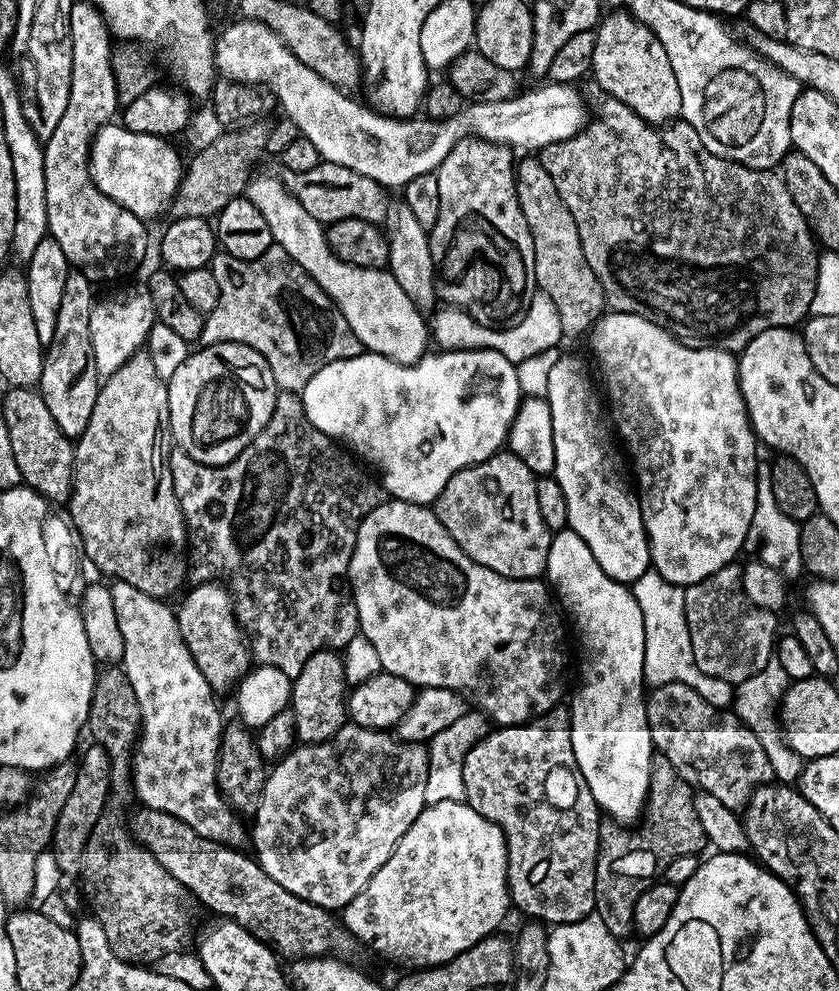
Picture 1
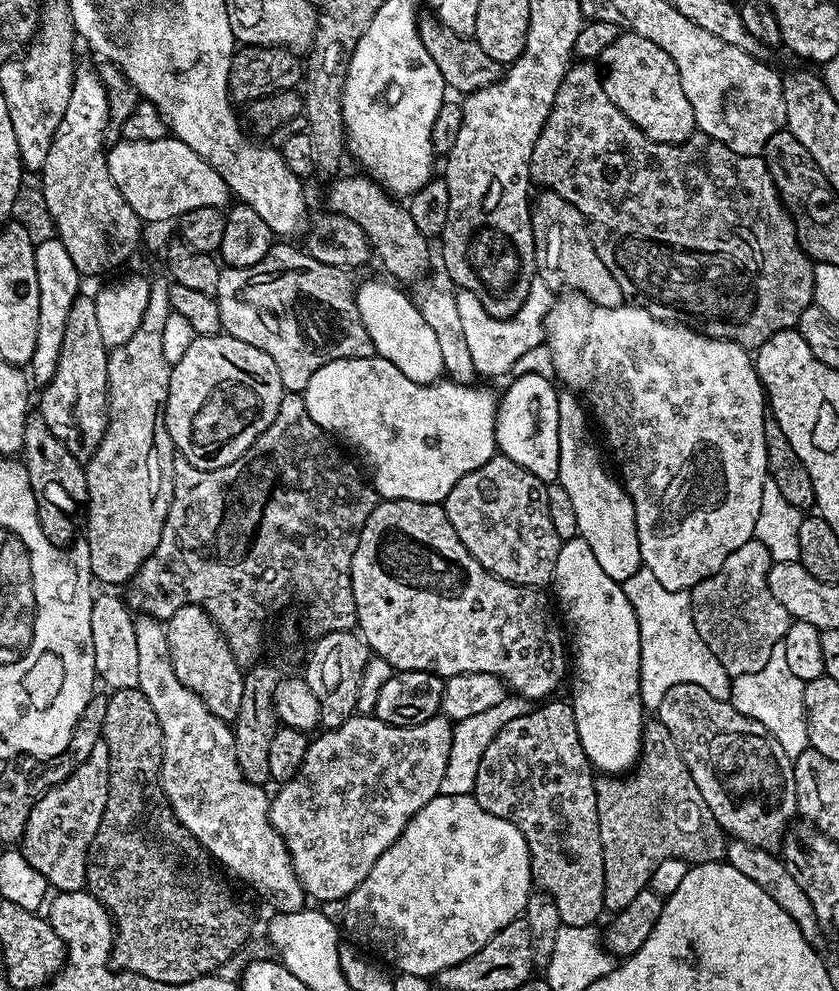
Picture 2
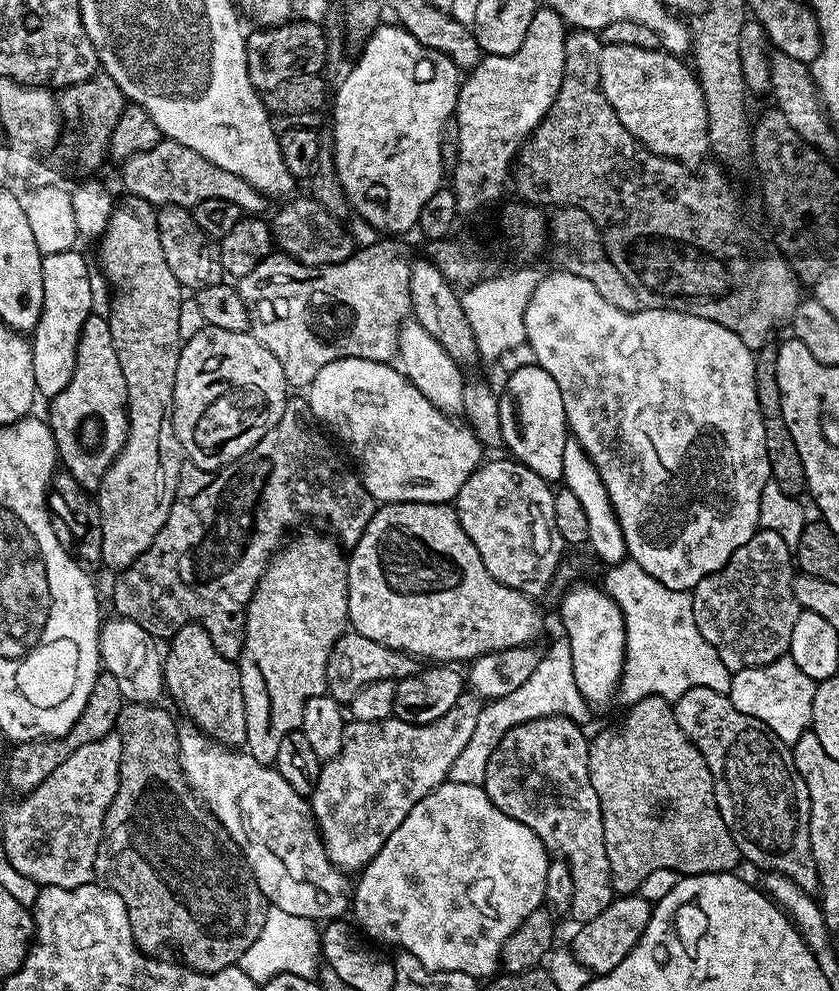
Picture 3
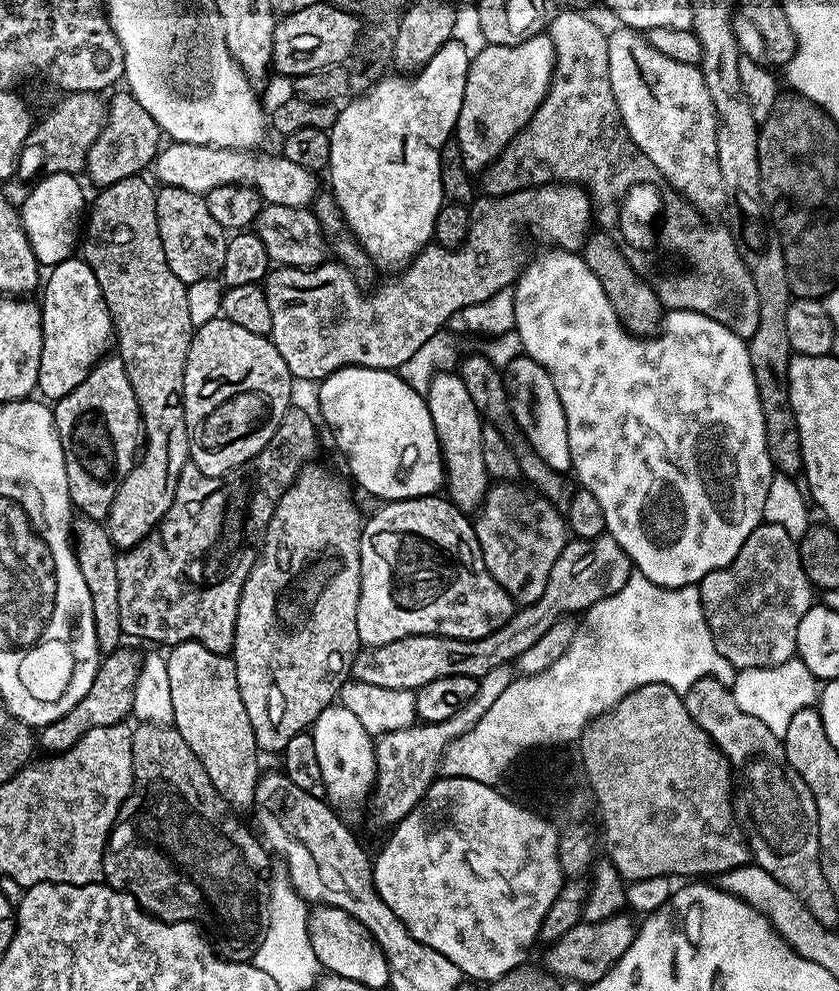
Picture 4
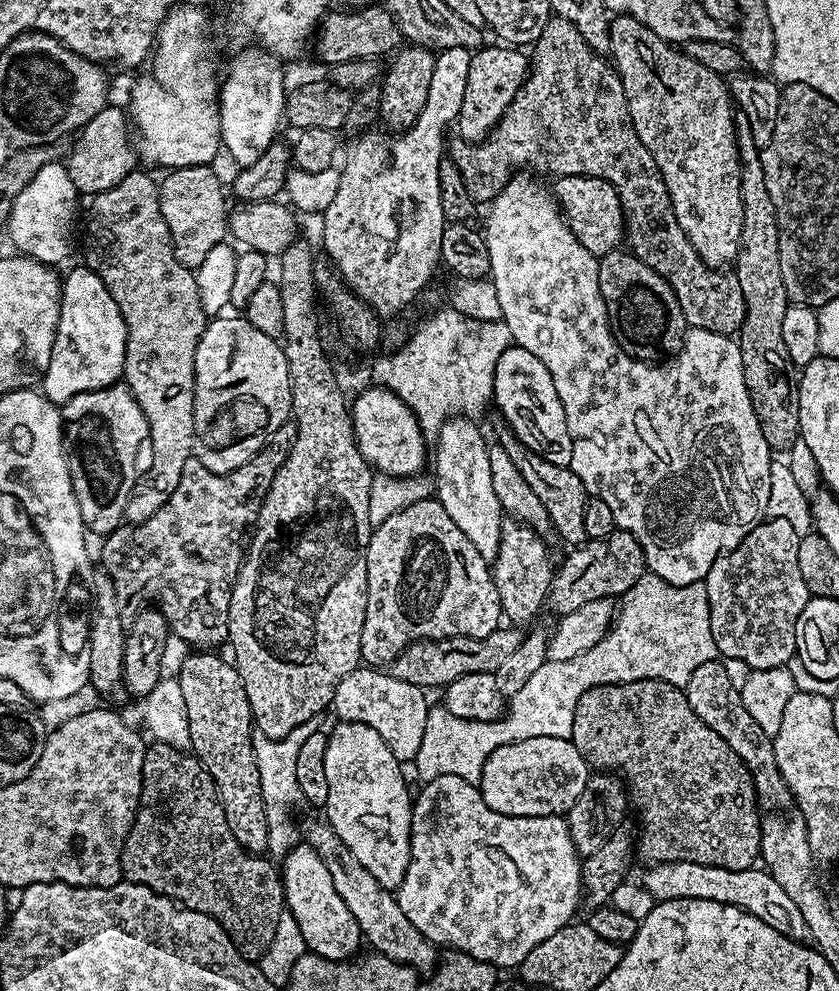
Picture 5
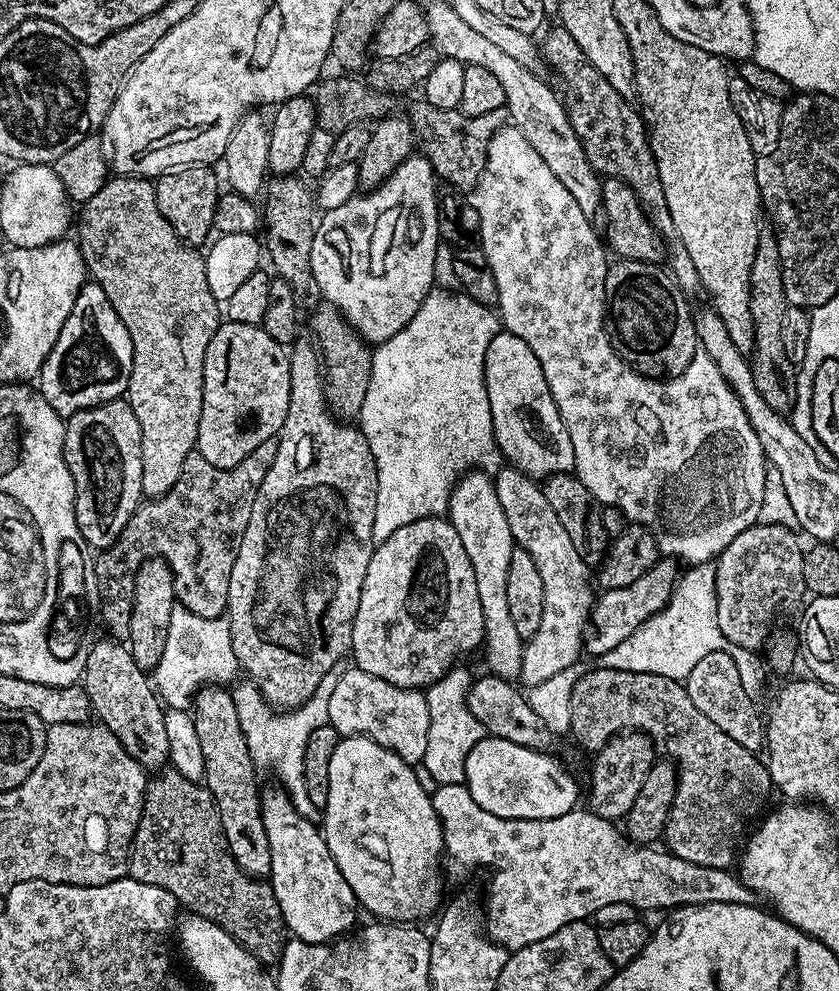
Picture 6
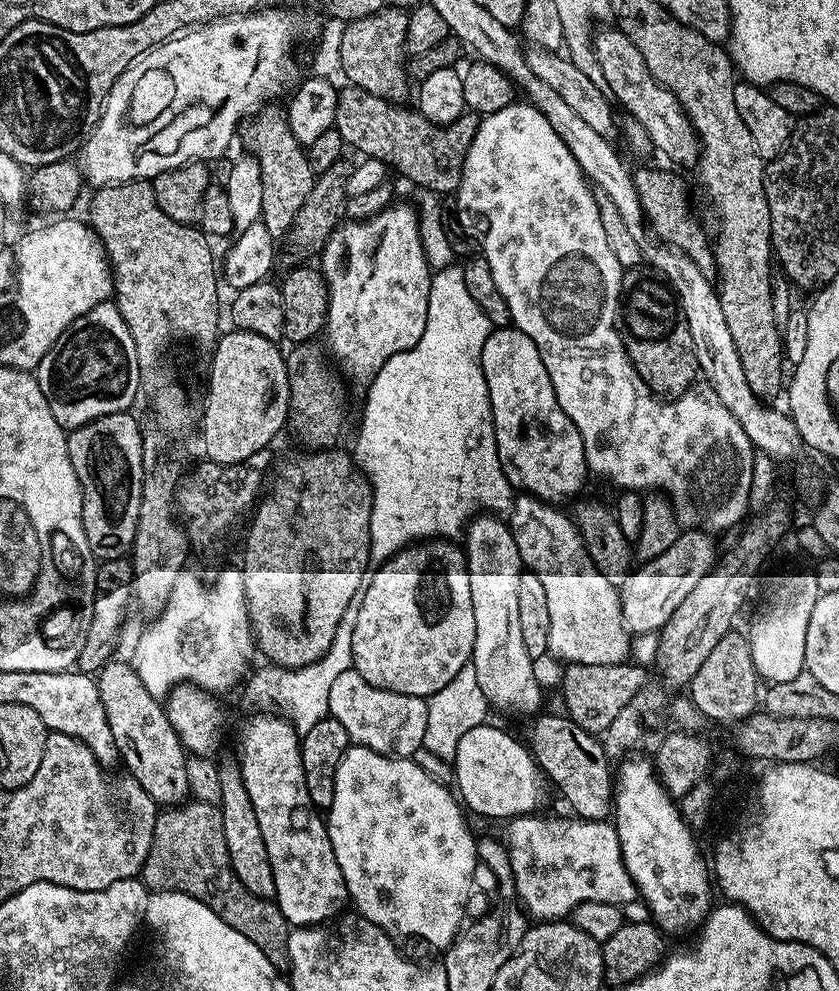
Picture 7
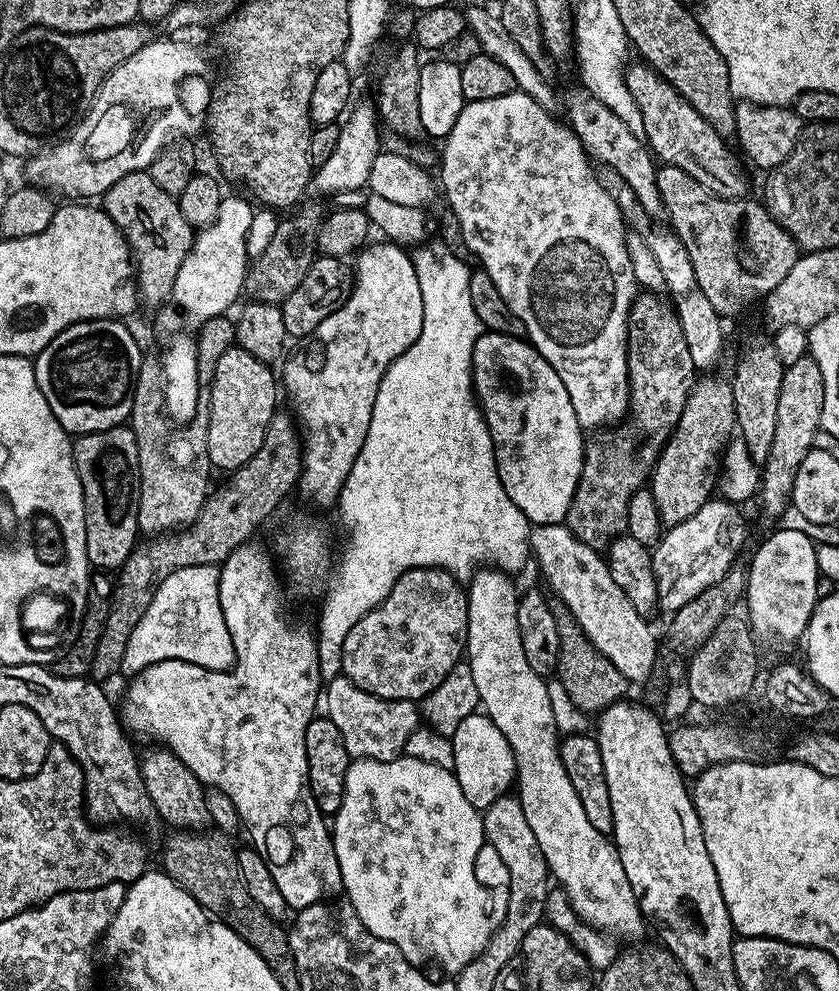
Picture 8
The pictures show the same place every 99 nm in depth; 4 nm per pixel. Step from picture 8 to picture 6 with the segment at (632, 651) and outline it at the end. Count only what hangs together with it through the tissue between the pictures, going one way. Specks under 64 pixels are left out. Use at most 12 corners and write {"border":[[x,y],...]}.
{"border":[[494,483],[542,577],[542,622],[518,677],[531,690],[582,656],[594,576],[543,487]]}

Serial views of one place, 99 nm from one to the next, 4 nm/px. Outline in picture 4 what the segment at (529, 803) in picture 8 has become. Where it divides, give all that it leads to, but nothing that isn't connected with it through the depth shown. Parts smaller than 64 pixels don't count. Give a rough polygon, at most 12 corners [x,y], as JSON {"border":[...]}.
{"border":[[455,371],[426,399],[453,504],[476,510],[490,487],[486,424]]}

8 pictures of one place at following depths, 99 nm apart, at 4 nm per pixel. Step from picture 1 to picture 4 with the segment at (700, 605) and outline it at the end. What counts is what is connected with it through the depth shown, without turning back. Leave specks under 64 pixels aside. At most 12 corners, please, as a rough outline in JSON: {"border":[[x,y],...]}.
{"border":[[762,522],[698,585],[737,671],[795,657],[814,587]]}

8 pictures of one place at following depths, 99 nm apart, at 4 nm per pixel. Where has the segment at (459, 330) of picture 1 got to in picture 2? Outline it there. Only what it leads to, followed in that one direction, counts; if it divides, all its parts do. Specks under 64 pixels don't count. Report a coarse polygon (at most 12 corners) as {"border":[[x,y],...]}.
{"border":[[532,281],[508,320],[457,291],[462,335],[481,377],[504,375],[545,343],[554,292]]}

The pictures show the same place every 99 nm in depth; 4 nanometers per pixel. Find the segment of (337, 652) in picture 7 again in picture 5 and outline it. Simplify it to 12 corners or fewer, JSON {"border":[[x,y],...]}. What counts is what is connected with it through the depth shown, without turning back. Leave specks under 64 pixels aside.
{"border":[[316,720],[275,740],[253,731],[252,749],[266,806],[267,853],[288,856],[300,837],[292,807],[298,750]]}

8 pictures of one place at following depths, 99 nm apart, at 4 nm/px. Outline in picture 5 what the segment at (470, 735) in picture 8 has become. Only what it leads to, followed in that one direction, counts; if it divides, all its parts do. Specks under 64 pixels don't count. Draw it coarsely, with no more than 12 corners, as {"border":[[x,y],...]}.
{"border":[[569,738],[498,746],[490,810],[564,816],[590,775]]}

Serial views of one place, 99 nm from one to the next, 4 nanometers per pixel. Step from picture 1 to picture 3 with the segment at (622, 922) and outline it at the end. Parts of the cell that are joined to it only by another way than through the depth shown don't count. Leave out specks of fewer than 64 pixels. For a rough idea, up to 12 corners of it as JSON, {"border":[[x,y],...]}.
{"border":[[666,698],[588,745],[612,891],[735,873],[706,758]]}

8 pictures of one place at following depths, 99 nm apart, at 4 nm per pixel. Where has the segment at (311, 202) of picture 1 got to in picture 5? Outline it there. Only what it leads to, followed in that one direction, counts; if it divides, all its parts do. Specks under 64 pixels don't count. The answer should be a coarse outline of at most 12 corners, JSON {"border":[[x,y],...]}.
{"border":[[503,418],[492,428],[553,533],[588,540],[589,494],[571,466],[554,466],[518,439]]}

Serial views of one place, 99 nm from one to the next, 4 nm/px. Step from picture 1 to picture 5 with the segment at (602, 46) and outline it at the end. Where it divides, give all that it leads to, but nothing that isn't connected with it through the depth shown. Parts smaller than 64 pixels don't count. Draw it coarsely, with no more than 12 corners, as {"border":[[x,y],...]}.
{"border":[[613,15],[610,60],[709,268],[742,238],[725,77]]}

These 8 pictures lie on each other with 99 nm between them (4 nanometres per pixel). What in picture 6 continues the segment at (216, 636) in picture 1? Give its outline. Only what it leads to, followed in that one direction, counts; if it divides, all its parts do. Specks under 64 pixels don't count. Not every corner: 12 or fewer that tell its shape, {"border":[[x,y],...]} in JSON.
{"border":[[201,688],[203,783],[230,854],[271,877],[262,787],[231,691]]}

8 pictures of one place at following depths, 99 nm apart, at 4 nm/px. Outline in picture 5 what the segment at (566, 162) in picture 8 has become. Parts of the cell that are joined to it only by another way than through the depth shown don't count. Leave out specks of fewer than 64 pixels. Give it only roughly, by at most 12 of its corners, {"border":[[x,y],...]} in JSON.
{"border":[[513,175],[482,231],[571,468],[647,571],[699,584],[765,519],[739,343],[618,346],[599,259]]}

